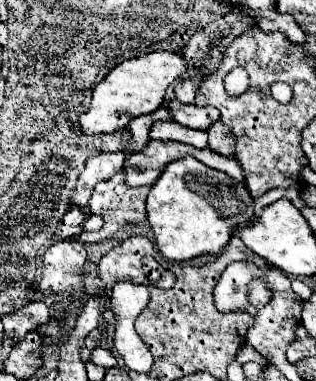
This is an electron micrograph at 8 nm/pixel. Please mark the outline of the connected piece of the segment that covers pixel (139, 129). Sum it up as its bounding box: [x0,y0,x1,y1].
[127,106,171,154]

